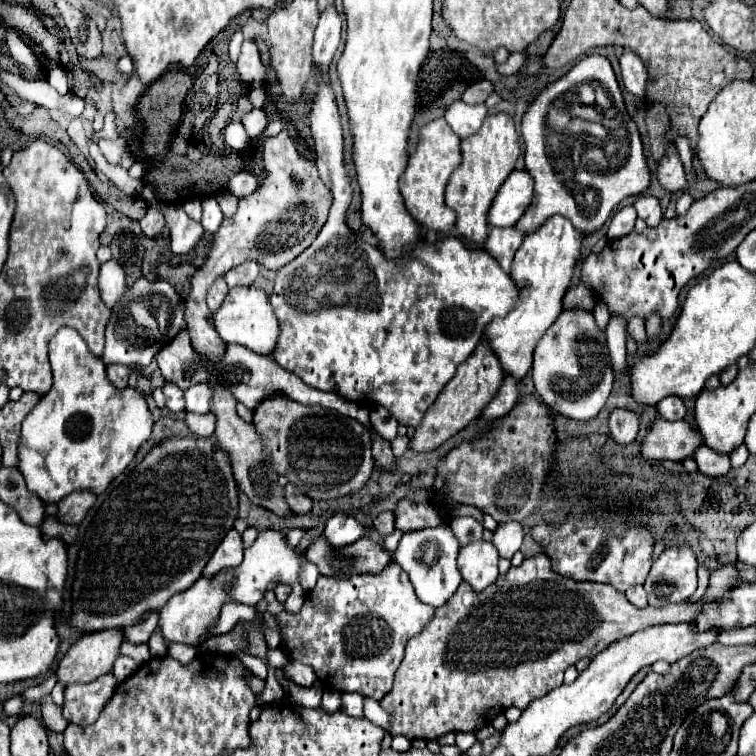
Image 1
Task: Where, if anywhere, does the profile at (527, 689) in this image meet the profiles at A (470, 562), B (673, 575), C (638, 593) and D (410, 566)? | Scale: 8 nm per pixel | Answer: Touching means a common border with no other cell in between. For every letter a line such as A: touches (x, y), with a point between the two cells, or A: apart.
A: touches (482, 589)
B: touches (667, 604)
C: touches (633, 604)
D: touches (450, 597)

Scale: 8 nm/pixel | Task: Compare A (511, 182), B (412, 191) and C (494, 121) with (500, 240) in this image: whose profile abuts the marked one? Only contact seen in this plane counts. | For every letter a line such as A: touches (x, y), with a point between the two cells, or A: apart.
A: touches (502, 227)
B: apart
C: touches (486, 237)

